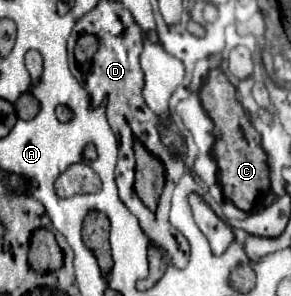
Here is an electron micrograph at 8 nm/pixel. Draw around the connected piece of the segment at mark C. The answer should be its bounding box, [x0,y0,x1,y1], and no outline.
[199,68,269,212]

